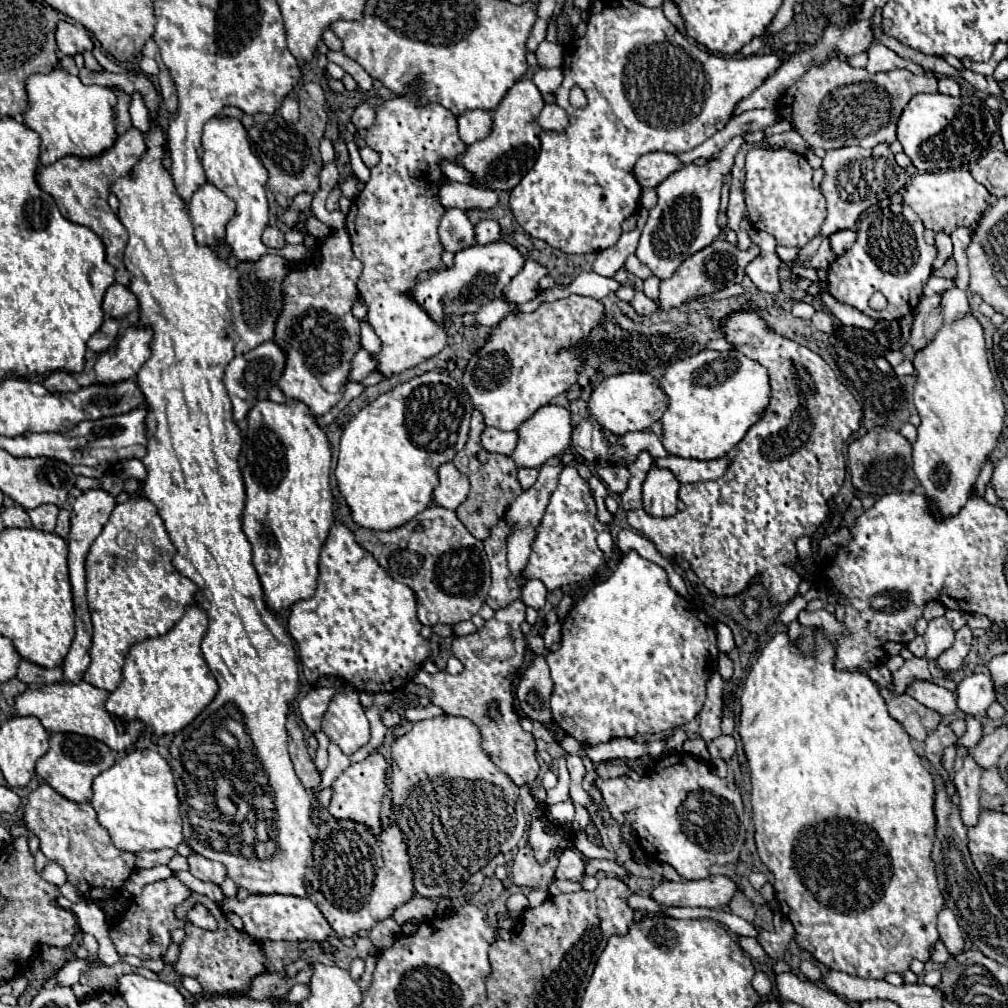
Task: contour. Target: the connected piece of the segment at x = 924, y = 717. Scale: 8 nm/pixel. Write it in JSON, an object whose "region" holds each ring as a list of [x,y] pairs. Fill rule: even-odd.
{"region":[[[899,695],[899,697],[889,697],[887,699],[889,715],[903,725],[903,729],[917,741],[925,741],[927,733],[935,731],[939,725],[941,717],[937,711],[927,709],[919,701],[911,699],[909,695]]]}

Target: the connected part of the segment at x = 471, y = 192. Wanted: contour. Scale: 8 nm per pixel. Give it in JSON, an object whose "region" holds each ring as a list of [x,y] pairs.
{"region":[[[443,179],[443,185],[439,189],[439,201],[443,207],[451,209],[483,209],[487,211],[487,205],[497,205],[497,193],[495,191],[485,191],[485,189],[477,189],[473,185],[463,185],[463,183],[455,183],[451,179]]]}

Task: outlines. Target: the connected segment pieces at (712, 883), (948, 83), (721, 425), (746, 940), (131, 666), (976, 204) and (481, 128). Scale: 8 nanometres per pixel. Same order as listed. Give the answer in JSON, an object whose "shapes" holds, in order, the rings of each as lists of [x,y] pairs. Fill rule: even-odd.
{"shapes":[[[[707,877],[699,881],[663,881],[651,889],[651,899],[665,907],[709,907],[717,909],[731,901],[737,891],[727,877]]],[[[941,77],[941,79],[939,79],[939,93],[957,97],[957,95],[959,95],[959,85],[957,85],[957,81],[955,81],[953,77]]],[[[701,351],[693,357],[681,359],[679,363],[673,363],[665,371],[665,375],[659,379],[659,387],[669,399],[667,411],[659,419],[659,423],[663,425],[663,435],[661,435],[663,447],[667,449],[669,455],[695,457],[699,461],[725,457],[761,419],[763,411],[769,405],[769,395],[771,395],[767,369],[747,359],[739,351]]],[[[741,937],[741,939],[739,939],[739,945],[741,945],[751,957],[755,957],[755,959],[759,959],[759,961],[767,961],[765,951],[761,949],[761,945],[759,945],[753,937]]],[[[193,603],[167,635],[147,639],[131,647],[125,657],[123,679],[105,701],[107,713],[115,719],[119,731],[125,731],[131,721],[141,721],[145,725],[145,733],[155,737],[173,735],[187,727],[213,701],[217,681],[201,653],[201,639],[205,631],[207,615]]],[[[961,168],[944,169],[933,172],[924,172],[911,177],[911,181],[903,189],[903,203],[909,205],[923,221],[925,229],[931,231],[943,231],[943,233],[953,233],[957,227],[965,225],[969,227],[975,223],[981,213],[985,213],[997,199],[987,193],[983,185],[979,185],[971,173]]],[[[471,109],[471,111],[465,111],[463,115],[459,115],[457,123],[459,123],[459,137],[463,139],[465,145],[471,145],[489,135],[491,113],[483,111],[483,109]]]]}

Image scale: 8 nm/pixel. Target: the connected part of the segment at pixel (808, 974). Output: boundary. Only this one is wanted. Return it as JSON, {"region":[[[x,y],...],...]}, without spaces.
{"region":[[[803,961],[799,969],[801,969],[801,975],[805,979],[811,979],[813,983],[817,983],[821,979],[821,969],[815,963],[811,963],[811,961]]]}

